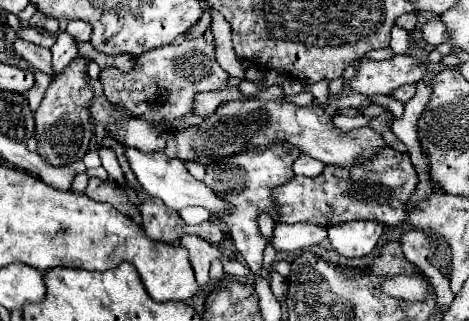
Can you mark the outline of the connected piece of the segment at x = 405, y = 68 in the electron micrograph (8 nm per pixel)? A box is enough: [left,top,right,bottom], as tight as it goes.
[350,54,426,96]

